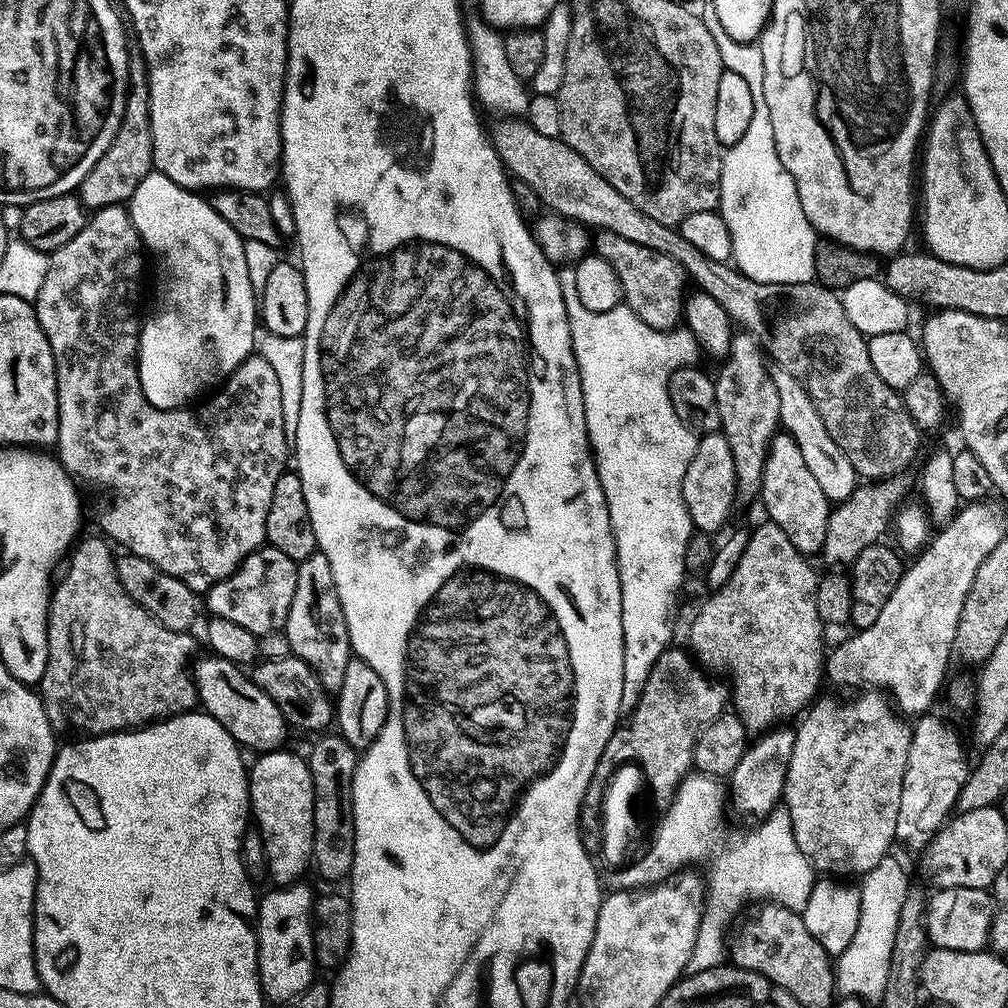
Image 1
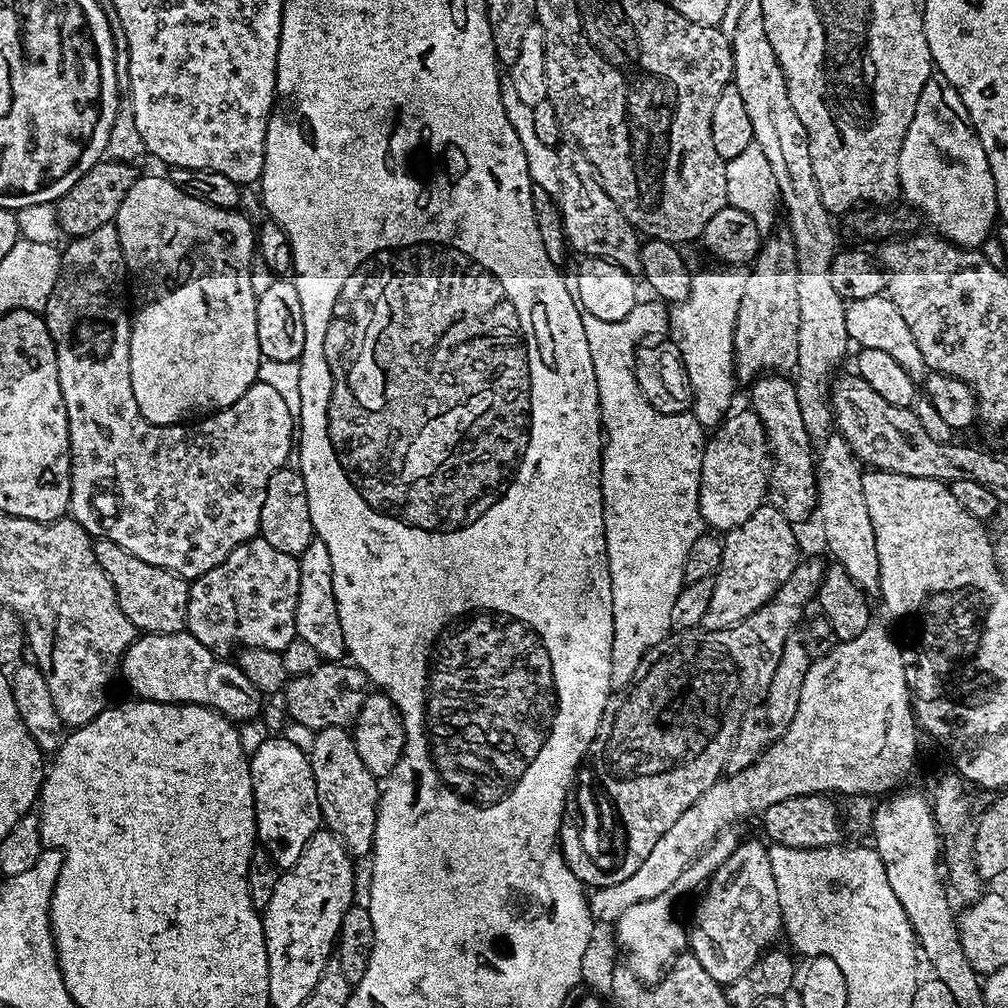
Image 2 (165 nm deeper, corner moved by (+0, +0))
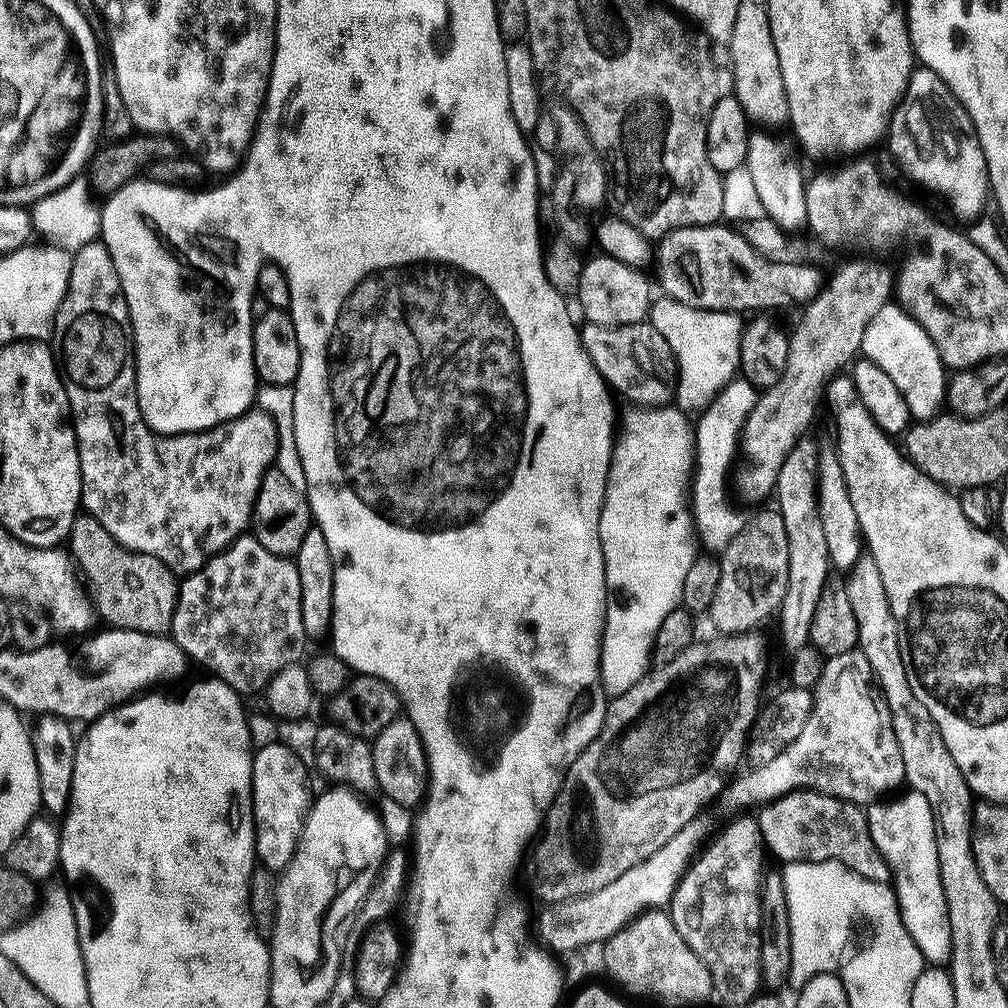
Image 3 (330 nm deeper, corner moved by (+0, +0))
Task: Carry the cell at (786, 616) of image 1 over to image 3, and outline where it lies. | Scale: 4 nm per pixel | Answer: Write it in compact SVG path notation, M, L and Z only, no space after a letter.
M775 507L764 508L745 519L744 528L724 548L718 560L720 581L718 594L710 609L712 624L720 634L748 634L755 624L775 613L784 602L788 585L788 539L786 522Z

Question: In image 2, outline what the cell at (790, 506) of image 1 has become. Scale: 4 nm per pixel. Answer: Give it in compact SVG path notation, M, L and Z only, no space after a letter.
M765 374L751 381L751 411L758 414L772 454L772 469L768 475L768 499L788 520L799 522L818 508L818 464L814 459L814 440L802 422L801 407L795 383L784 374Z

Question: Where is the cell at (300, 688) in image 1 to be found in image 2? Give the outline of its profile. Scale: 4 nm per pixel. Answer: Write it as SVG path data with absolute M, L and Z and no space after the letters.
M320 662L316 669L292 676L282 689L284 708L296 724L304 728L348 728L358 718L362 702L370 691L364 671L351 662Z

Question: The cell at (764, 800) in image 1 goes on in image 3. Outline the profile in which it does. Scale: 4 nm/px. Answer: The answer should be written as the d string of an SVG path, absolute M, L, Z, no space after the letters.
M804 434L793 445L792 449L782 462L782 468L778 470L778 478L774 489L774 500L778 505L778 511L782 514L782 522L786 522L786 538L788 539L788 553L790 554L790 566L788 567L788 585L784 602L778 609L780 616L780 634L784 638L784 644L789 653L794 653L806 643L809 643L808 635L814 618L814 610L818 606L818 598L824 589L824 583L830 575L830 563L827 552L825 531L822 530L822 522L819 516L819 502L817 500L817 472L822 463L820 448Z

